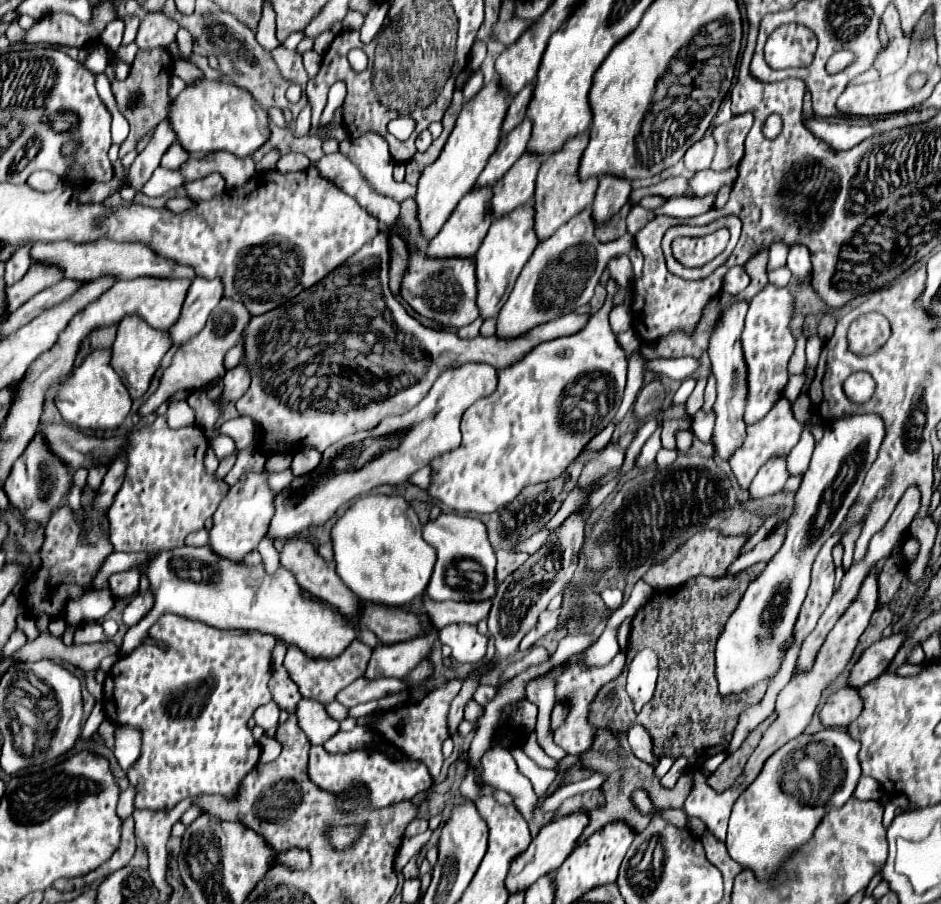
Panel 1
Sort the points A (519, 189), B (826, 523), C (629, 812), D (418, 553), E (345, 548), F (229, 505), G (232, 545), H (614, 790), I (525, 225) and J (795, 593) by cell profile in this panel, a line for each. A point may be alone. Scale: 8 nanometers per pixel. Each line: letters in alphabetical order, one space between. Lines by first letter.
A
B J
C H
D E
F G
I

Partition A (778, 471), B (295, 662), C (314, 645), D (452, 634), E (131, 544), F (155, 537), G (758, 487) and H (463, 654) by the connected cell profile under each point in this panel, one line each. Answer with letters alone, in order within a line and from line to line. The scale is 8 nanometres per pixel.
A G
B
C
D H
E F

